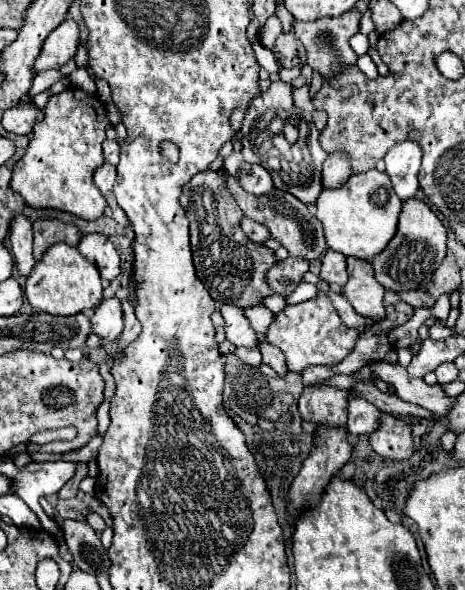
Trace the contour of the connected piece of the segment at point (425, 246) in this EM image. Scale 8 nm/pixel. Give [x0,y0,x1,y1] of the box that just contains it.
[370,197,448,293]

